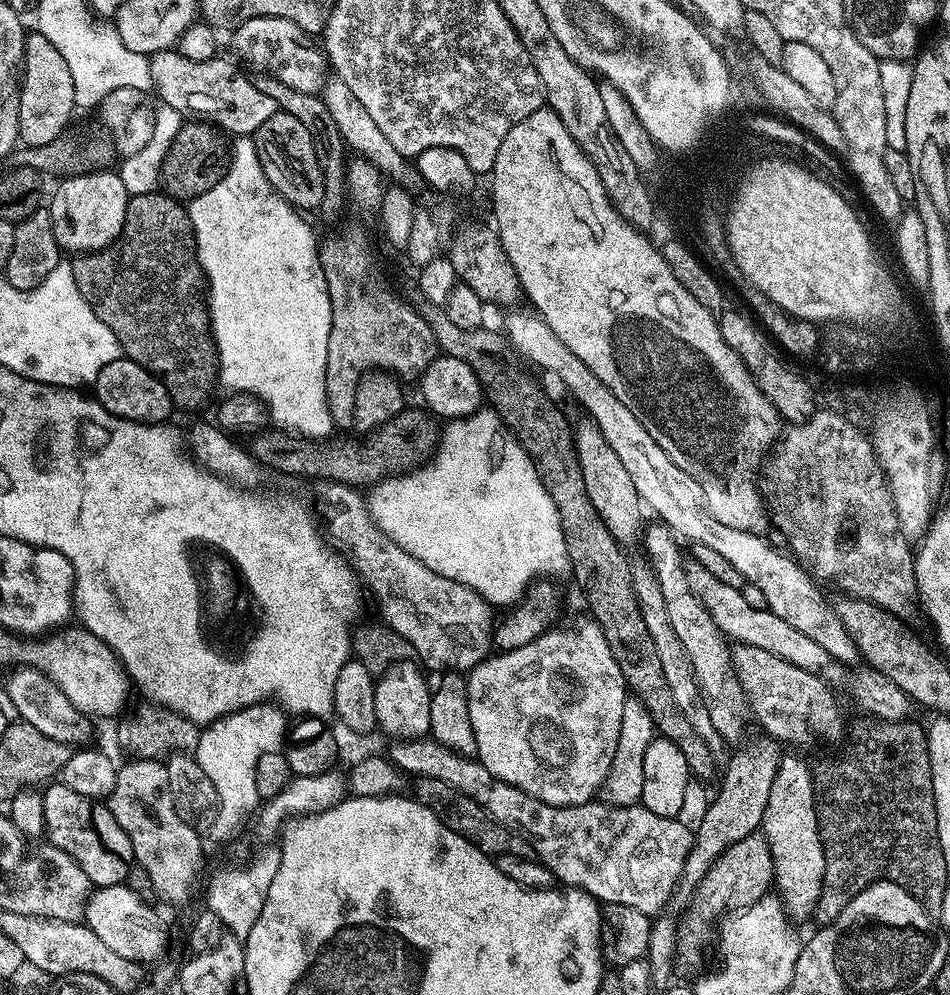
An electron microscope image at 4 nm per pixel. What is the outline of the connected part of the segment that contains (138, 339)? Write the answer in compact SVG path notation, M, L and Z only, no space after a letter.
M163 190L147 192L146 194L138 194L137 196L131 197L128 202L128 209L126 210L126 222L122 226L122 230L115 242L100 252L86 252L77 255L71 261L71 265L74 270L74 282L78 282L78 290L82 294L82 298L86 298L90 310L94 310L97 318L102 322L106 322L106 326L110 326L114 338L118 338L121 353L127 359L138 362L138 366L150 370L150 374L154 374L162 382L162 386L166 386L172 403L177 409L202 407L211 398L212 391L217 391L218 365L216 363L216 345L212 343L208 306L204 297L206 281L204 272L200 269L200 259L196 256L196 236L192 233L192 223L188 217L187 207Z

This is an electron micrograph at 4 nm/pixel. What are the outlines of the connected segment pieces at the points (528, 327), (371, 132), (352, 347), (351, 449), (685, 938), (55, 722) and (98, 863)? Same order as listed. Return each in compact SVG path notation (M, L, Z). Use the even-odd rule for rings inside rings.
M512 312L505 318L503 331L509 345L529 365L537 364L542 371L557 376L573 398L588 411L585 413L602 430L606 442L610 442L622 467L630 474L630 482L634 482L634 490L638 490L643 507L647 511L649 508L656 515L653 517L672 529L677 537L685 536L692 544L710 546L716 553L722 554L722 558L727 558L738 570L738 574L742 574L745 582L762 590L768 611L778 614L782 622L794 626L794 630L806 634L806 638L818 642L818 646L822 646L822 650L826 650L832 659L839 660L845 666L851 666L858 660L856 644L850 638L846 626L842 626L835 607L830 600L828 604L827 598L820 593L821 585L791 555L783 556L762 537L756 536L755 531L722 526L722 522L718 522L718 518L710 514L702 486L698 486L698 482L694 482L694 478L690 478L686 470L681 470L679 466L674 466L674 462L670 462L663 443L650 438L648 431L642 427L642 422L638 422L638 418L630 414L630 410L626 410L626 406L618 402L618 398L614 398L612 391L588 369L582 358L575 356L552 333L544 319L528 312Z
M339 78L329 79L320 94L320 99L330 111L330 116L338 125L339 133L344 138L345 145L352 151L356 152L363 159L370 161L381 175L384 175L389 181L392 181L397 187L406 189L413 196L418 196L420 192L427 191L427 184L421 176L421 172L416 166L400 151L394 150L390 140L386 138L386 134L382 134L378 126L374 123L367 113L366 108L362 106L362 102L358 102L353 92Z
M340 232L337 236L328 236L319 241L320 265L326 278L326 286L330 294L332 307L332 325L330 326L330 342L326 358L326 402L332 415L333 425L337 429L352 424L352 411L356 401L356 391L365 374L379 370L389 373L401 381L419 381L420 376L430 366L430 362L438 355L438 347L434 338L434 330L426 322L426 318L414 303L407 304L392 289L390 281L384 277L372 246L360 232Z
M409 407L396 415L389 424L363 437L364 444L356 440L336 440L329 448L313 446L292 434L280 430L261 431L251 437L250 451L269 469L289 472L292 476L313 476L321 482L349 486L371 486L385 476L407 474L421 464L427 464L435 456L438 447L438 424L427 411Z
M763 831L751 832L740 842L734 842L734 846L727 848L706 870L700 885L692 895L692 901L679 917L676 926L675 963L684 968L698 967L704 960L704 947L707 946L708 939L711 936L713 939L714 922L733 910L749 908L765 899L767 892L764 891L773 887L774 879L774 862Z
M17 666L7 673L8 680L3 681L6 694L16 707L19 719L25 724L34 726L34 730L46 734L46 738L54 738L54 742L62 742L69 746L84 746L92 736L93 721L66 698L59 686L45 672L37 668Z
M59 782L49 783L43 789L43 793L46 806L44 831L47 843L70 854L70 858L74 858L74 862L82 866L89 885L109 888L125 883L129 879L128 867L133 867L134 864L132 847L130 838L126 838L126 830L118 826L118 822L112 817L112 811Z

